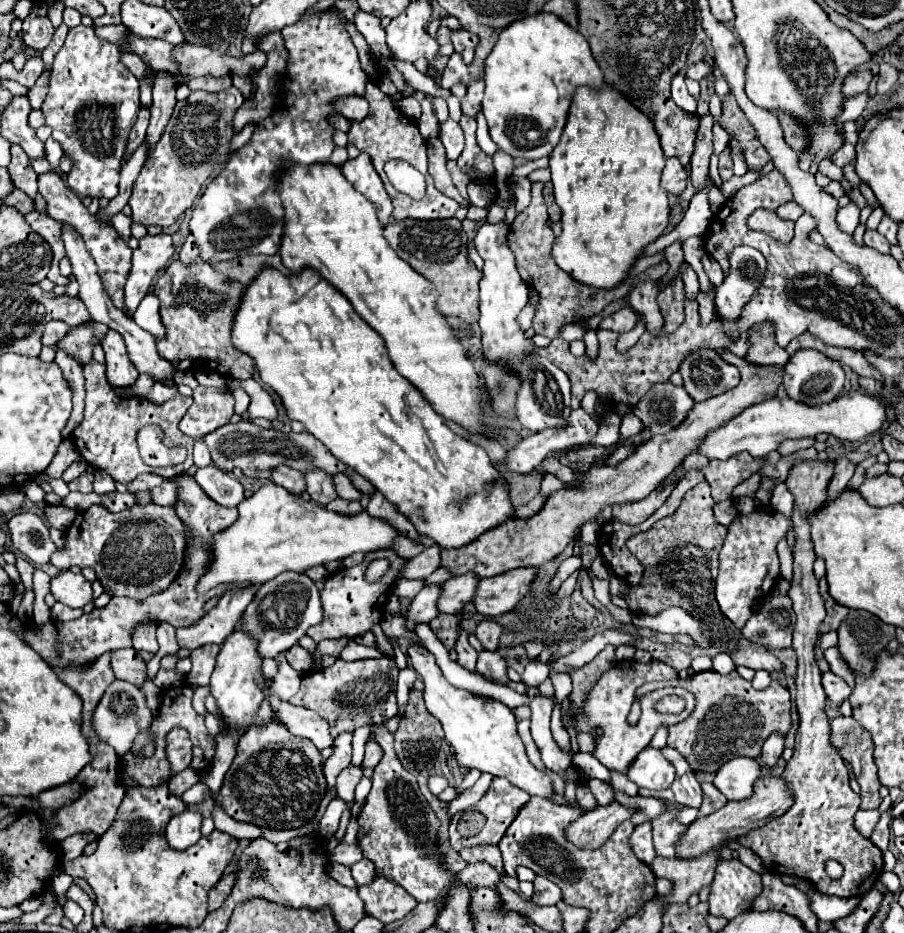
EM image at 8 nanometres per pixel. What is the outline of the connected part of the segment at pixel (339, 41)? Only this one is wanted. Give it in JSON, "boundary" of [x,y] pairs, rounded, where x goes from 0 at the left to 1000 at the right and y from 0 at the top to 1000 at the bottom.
{"boundary":[[[360,11],[360,13],[351,13],[344,19],[333,19],[329,26],[313,30],[311,36],[320,54],[320,73],[317,73],[317,84],[313,88],[313,96],[320,99],[315,111],[320,111],[322,120],[313,116],[304,120],[302,126],[291,129],[280,141],[275,154],[264,159],[256,167],[251,178],[229,199],[229,204],[216,219],[209,236],[209,247],[216,253],[216,262],[220,266],[222,279],[244,281],[262,274],[273,274],[273,272],[306,272],[309,255],[313,251],[313,223],[309,223],[309,208],[304,206],[302,186],[317,171],[331,176],[362,174],[371,159],[368,137],[362,131],[362,124],[371,120],[366,109],[373,103],[402,103],[402,92],[406,86],[404,77],[399,75],[395,54],[382,32],[382,26],[368,13]]]}

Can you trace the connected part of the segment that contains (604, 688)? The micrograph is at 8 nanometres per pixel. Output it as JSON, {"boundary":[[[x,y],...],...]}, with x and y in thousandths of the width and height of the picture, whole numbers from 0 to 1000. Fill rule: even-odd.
{"boundary":[[[689,707],[689,710],[683,710],[676,718],[667,720],[667,725],[647,744],[645,759],[638,765],[640,782],[656,789],[656,793],[658,793],[656,810],[665,819],[669,819],[671,823],[689,827],[689,821],[694,821],[694,817],[698,817],[698,812],[702,812],[702,808],[707,808],[707,804],[711,804],[720,795],[720,791],[722,791],[729,776],[747,774],[747,772],[727,772],[727,770],[720,770],[720,767],[713,770],[713,759],[711,759],[711,765],[709,765],[705,776],[694,774],[696,759],[698,759],[698,752],[702,748],[702,740],[709,733],[722,731],[722,729],[747,729],[747,727],[751,727],[749,720],[736,707],[722,707],[718,712],[707,712],[702,707]],[[660,780],[667,782],[667,785],[658,787]]]}

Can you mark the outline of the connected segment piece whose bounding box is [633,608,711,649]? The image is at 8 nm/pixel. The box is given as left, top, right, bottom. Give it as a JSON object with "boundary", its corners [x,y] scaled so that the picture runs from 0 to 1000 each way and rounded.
{"boundary":[[[740,652],[738,656],[731,656],[725,662],[700,660],[700,669],[707,673],[720,673],[720,675],[736,677],[736,680],[751,680],[751,677],[764,680],[773,693],[779,696],[787,693],[787,686],[774,676],[773,665],[756,656],[753,652]]]}

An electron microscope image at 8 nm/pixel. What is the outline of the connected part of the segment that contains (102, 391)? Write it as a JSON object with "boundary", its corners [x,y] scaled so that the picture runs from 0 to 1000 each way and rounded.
{"boundary":[[[101,386],[94,392],[94,442],[92,442],[92,452],[81,461],[81,474],[87,482],[87,487],[92,489],[92,493],[96,493],[101,499],[116,504],[125,514],[134,517],[134,519],[143,519],[149,510],[154,510],[156,506],[171,506],[180,512],[189,512],[194,510],[194,499],[185,499],[185,502],[171,502],[158,495],[158,491],[154,489],[154,478],[152,478],[152,463],[165,454],[176,454],[180,459],[180,463],[189,463],[189,469],[196,469],[196,476],[202,476],[207,480],[207,493],[202,495],[202,504],[207,504],[209,499],[213,499],[213,474],[211,467],[202,465],[198,461],[198,452],[205,446],[207,437],[211,435],[213,427],[209,424],[200,424],[196,422],[189,431],[183,433],[169,433],[163,427],[152,427],[152,424],[129,424],[125,420],[125,416],[118,412],[116,405],[116,392],[110,390],[107,386]]]}

